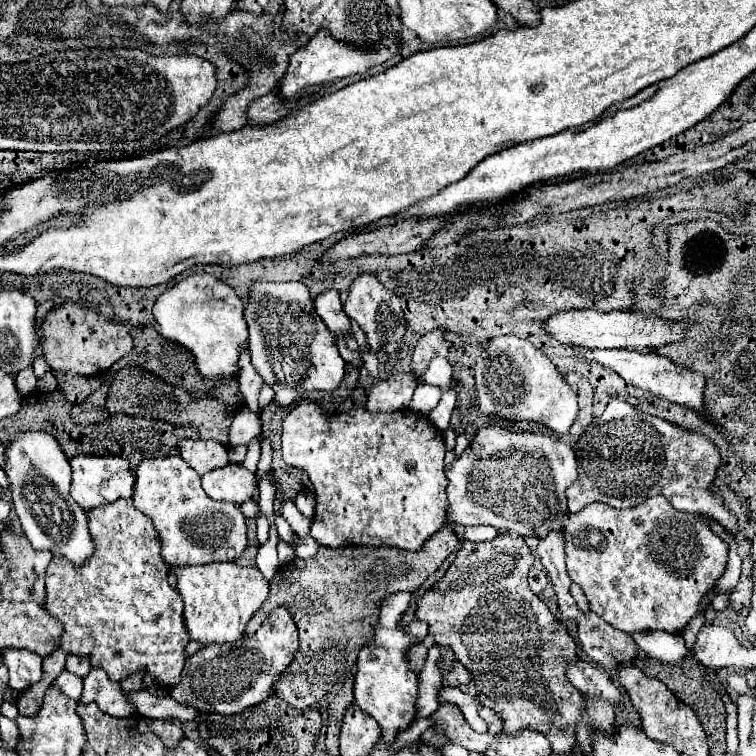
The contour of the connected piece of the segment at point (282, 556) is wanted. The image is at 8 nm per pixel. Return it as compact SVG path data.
M279 543L277 549L279 549L279 563L281 565L291 565L293 559L295 559L295 551L287 543Z

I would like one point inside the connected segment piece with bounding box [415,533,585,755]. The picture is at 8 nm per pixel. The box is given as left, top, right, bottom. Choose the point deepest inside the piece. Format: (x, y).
(518, 669)

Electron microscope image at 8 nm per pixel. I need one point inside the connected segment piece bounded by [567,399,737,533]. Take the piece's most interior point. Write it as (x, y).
(625, 457)

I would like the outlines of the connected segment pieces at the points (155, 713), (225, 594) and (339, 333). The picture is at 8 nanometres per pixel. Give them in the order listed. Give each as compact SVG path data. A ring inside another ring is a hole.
M129 691L125 693L127 701L135 709L135 713L151 719L181 719L181 721L193 721L199 713L193 707L179 705L171 697L155 697L149 691Z
M235 563L181 565L169 569L177 577L177 591L183 597L185 629L189 637L201 645L235 643L245 633L247 621L263 605L269 593L269 583L257 567L239 567Z
M327 289L325 293L321 293L315 299L315 311L323 319L325 327L333 333L335 341L339 337L343 337L343 341L347 343L347 347L351 351L357 351L357 341L355 341L355 335L351 331L351 321L345 315L341 299L339 299L339 293L335 289Z

